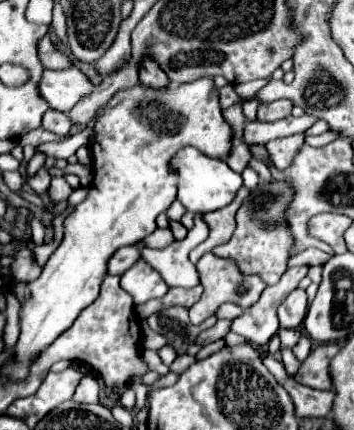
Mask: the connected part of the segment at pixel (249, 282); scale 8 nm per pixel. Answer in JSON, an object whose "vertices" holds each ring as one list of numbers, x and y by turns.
{"vertices":[[204,253,198,263,196,263,196,271,198,271,198,277,200,277,200,285,204,287,202,291,202,297,190,307,190,321,192,325,200,325,206,317,210,317,212,313,216,313,216,309,222,305,222,303,238,303,240,307,248,309,252,303,258,301,258,295,262,293,262,289,266,287,258,277,244,277,236,267,234,263,230,263,228,259,218,259,210,253]]}

